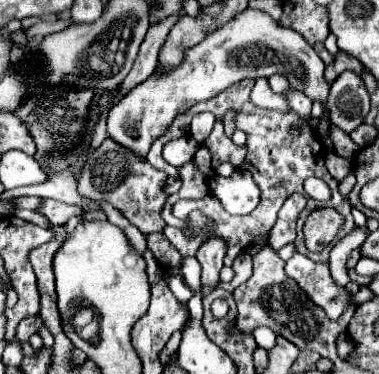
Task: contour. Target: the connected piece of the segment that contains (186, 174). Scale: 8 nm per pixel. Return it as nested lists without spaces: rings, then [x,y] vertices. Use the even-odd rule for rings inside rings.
[[[189,161],[189,163],[179,167],[179,179],[183,183],[181,189],[175,195],[167,197],[165,207],[163,207],[163,215],[161,217],[163,217],[163,221],[167,225],[175,225],[175,217],[169,211],[175,201],[179,201],[179,199],[203,199],[205,195],[209,195],[209,185],[207,185],[209,179],[197,169],[197,165],[193,161]]]

